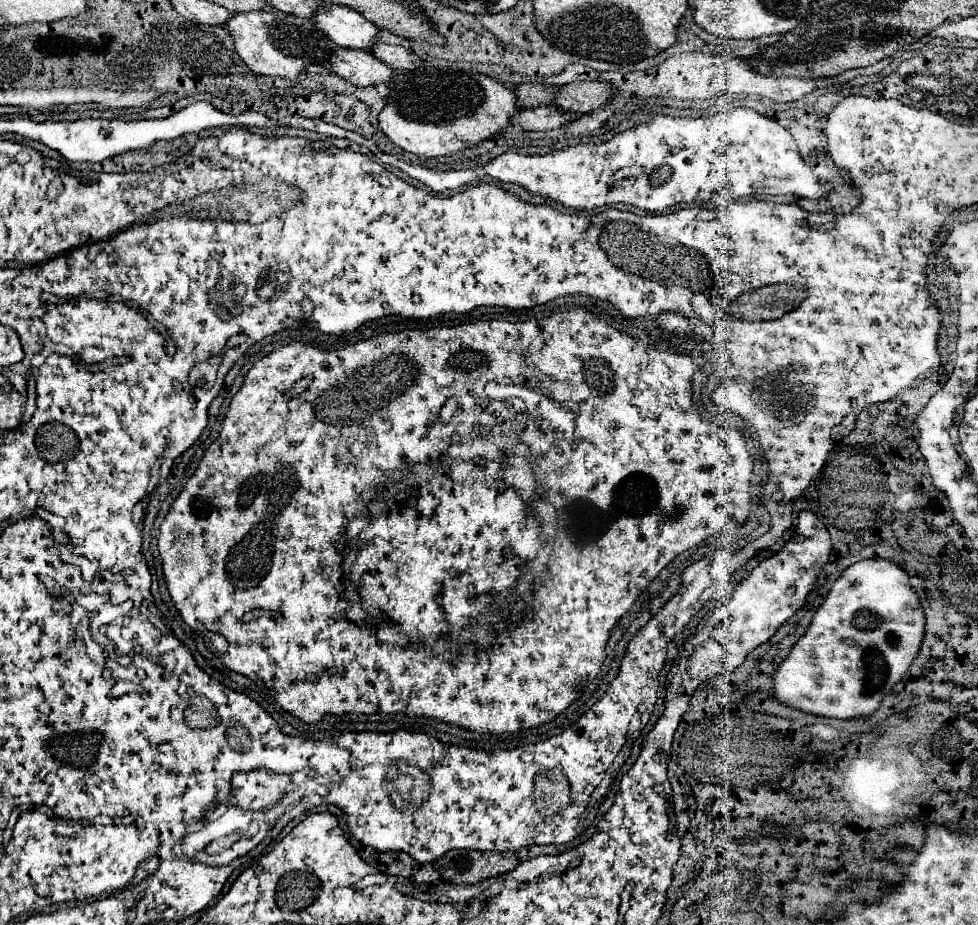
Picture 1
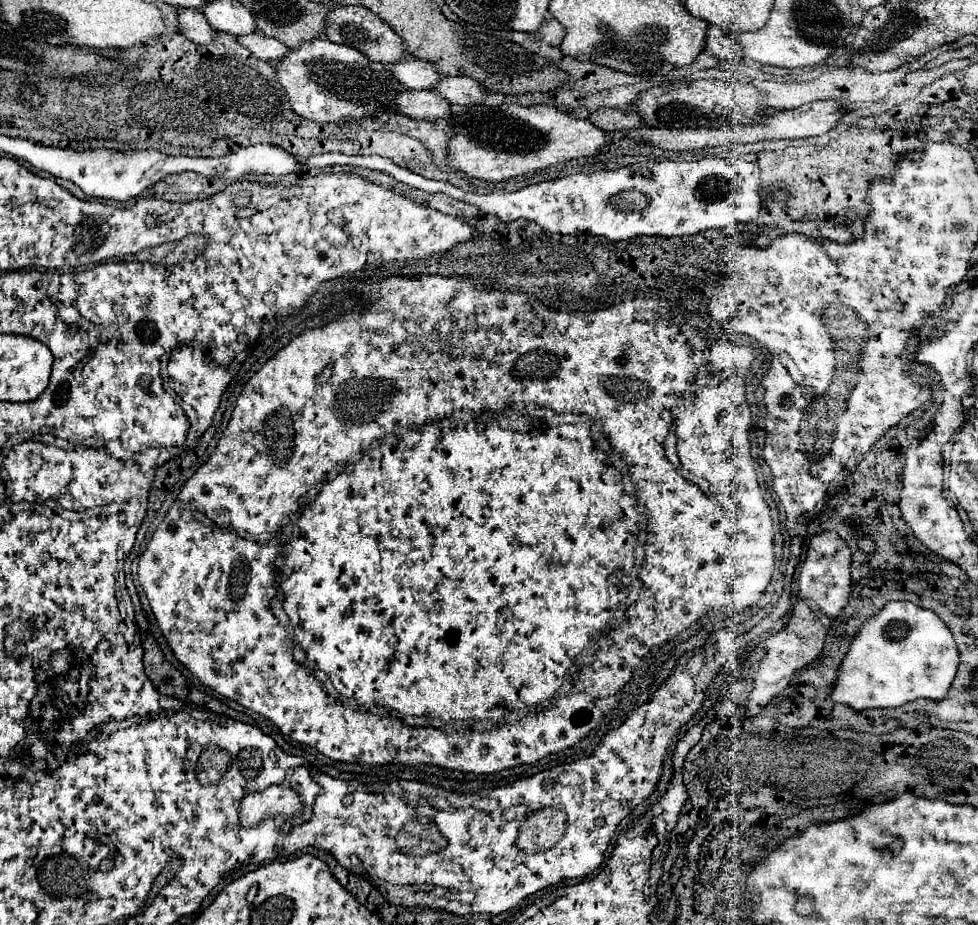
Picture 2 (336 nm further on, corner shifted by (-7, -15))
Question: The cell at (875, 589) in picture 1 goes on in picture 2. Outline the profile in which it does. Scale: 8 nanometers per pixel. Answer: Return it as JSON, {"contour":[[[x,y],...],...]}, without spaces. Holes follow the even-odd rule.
{"contour":[[[891,602],[861,626],[839,666],[831,700],[853,710],[897,708],[917,698],[941,700],[949,692],[957,666],[957,644],[937,614],[913,602]]]}

